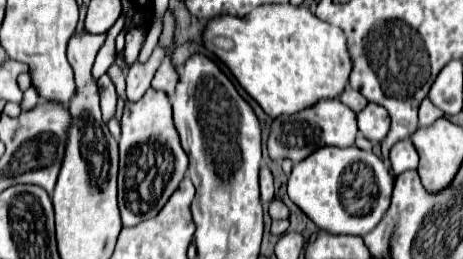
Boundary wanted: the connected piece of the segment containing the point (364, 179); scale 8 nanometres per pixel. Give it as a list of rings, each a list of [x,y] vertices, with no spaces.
[[[321,147],[315,153],[311,153],[305,161],[293,165],[293,171],[289,175],[289,199],[323,231],[333,235],[367,235],[377,227],[381,217],[387,213],[391,205],[391,191],[393,191],[393,177],[385,163],[381,159],[367,157],[373,153],[365,153],[357,147]]]

